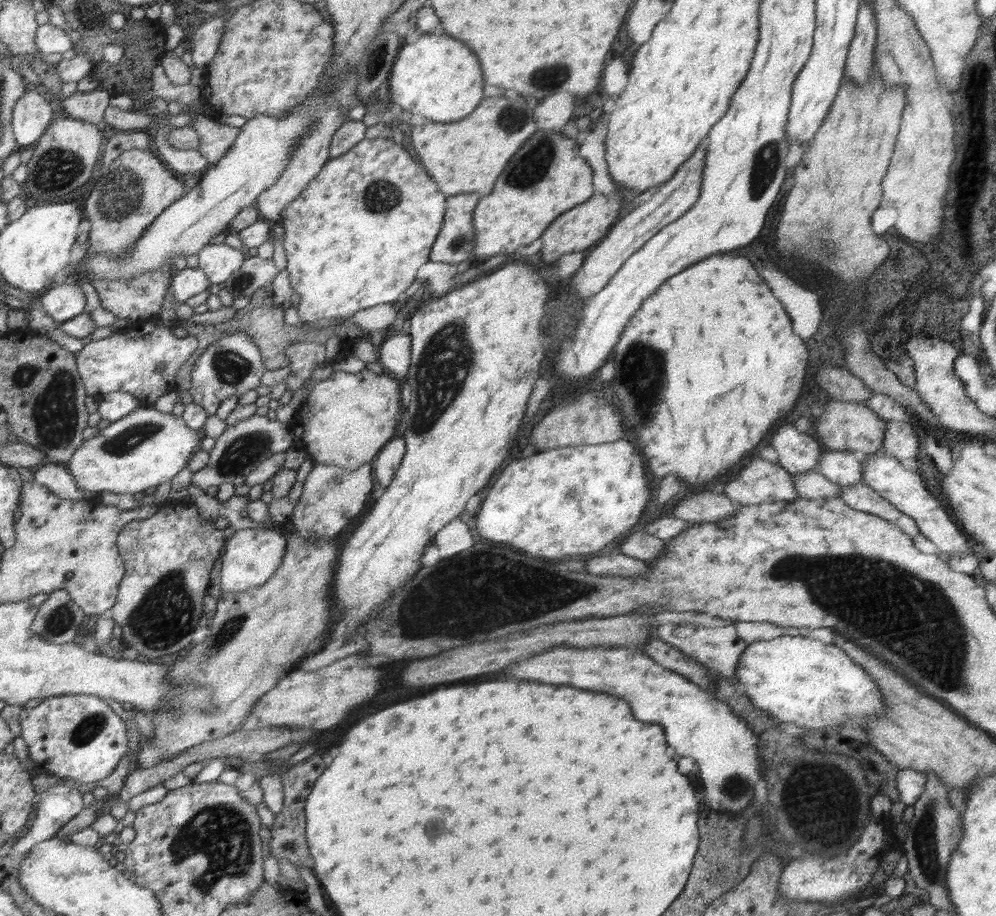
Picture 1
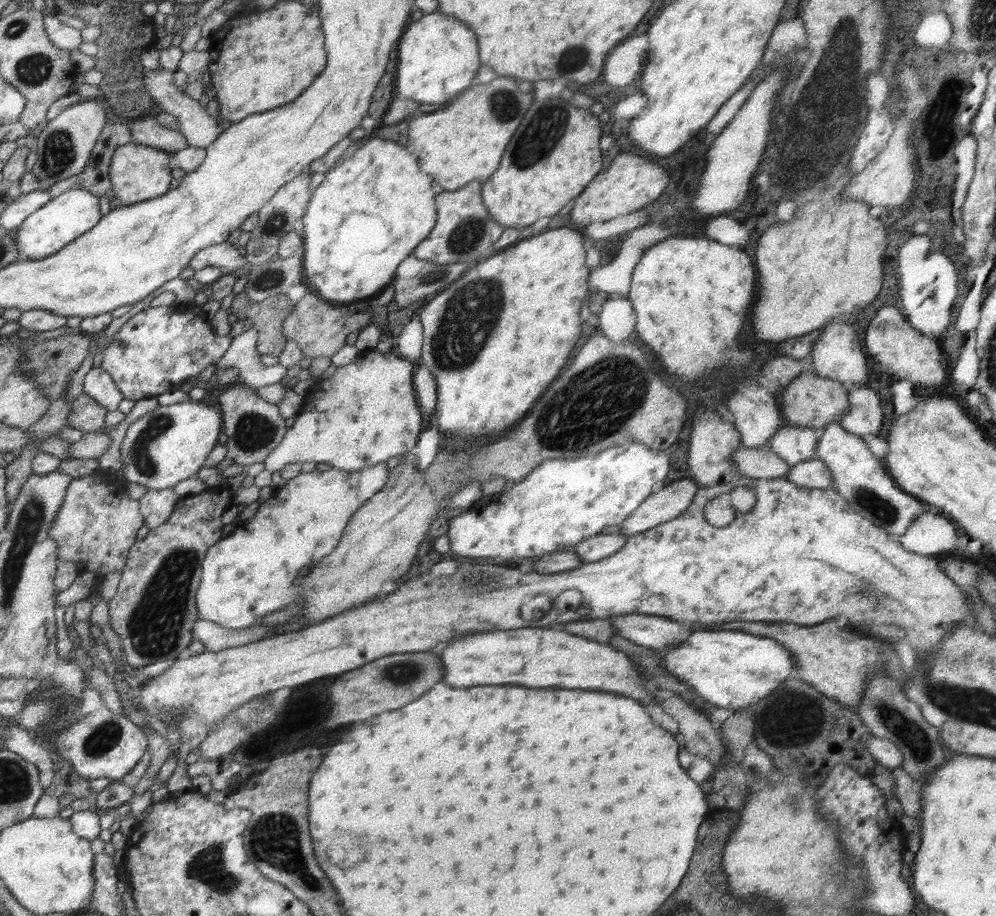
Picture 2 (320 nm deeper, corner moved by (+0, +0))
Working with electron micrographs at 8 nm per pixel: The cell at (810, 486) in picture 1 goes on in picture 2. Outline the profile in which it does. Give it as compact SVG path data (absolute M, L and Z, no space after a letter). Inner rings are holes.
M744 447L735 450L739 474L756 479L787 478L792 466L772 453L769 447Z

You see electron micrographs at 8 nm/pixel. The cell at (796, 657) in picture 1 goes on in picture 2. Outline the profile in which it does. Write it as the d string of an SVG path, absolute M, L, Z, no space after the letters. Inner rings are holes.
M740 630L694 631L688 638L677 645L670 646L670 650L663 654L661 664L680 682L687 684L697 696L710 702L714 707L739 708L752 707L773 693L794 676L795 662L791 652L784 648L774 638L742 632Z

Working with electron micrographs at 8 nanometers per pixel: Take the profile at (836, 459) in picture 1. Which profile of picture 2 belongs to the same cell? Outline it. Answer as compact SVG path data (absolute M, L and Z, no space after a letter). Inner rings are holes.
M786 423L777 428L767 446L772 453L792 466L815 458L820 435L821 430Z

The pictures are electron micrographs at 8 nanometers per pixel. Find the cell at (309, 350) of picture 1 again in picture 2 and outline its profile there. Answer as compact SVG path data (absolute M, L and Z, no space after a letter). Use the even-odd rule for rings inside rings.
M308 287L304 296L294 305L293 312L284 319L283 333L288 341L294 339L297 342L304 358L331 357L346 344L346 336L350 332L360 331L367 324L370 314L366 314L364 318L362 314L364 310L368 310L367 300L352 304L333 304L320 298L313 289Z

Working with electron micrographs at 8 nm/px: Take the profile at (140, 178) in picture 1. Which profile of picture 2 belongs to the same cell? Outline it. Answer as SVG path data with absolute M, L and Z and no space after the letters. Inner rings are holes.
M132 143L121 146L114 151L109 175L111 188L116 194L114 204L122 207L147 201L151 197L162 197L170 190L170 182L172 182L166 152L162 152L162 149L156 147Z

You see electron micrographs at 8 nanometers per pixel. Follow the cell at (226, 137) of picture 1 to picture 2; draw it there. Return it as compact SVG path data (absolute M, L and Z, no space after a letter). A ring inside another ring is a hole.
M156 69L144 71L144 84L146 90L150 93L153 102L162 108L163 112L170 114L178 120L180 132L187 138L190 147L206 148L211 145L216 138L220 137L224 128L217 122L217 118L209 116L206 108L202 108L198 100L191 95L186 94L173 81L173 72L168 69Z

